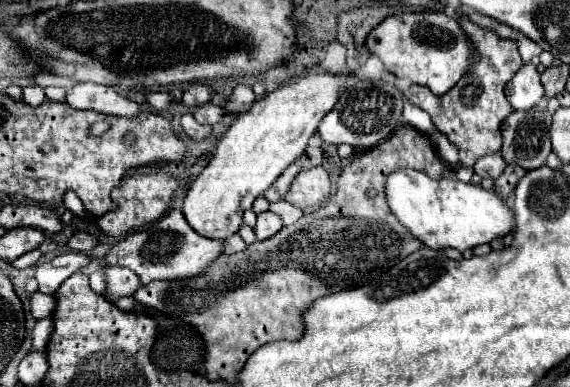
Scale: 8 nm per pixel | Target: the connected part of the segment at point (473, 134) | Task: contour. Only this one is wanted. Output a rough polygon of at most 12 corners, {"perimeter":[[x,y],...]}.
{"perimeter":[[458,16],[478,60],[444,96],[412,84],[460,164],[502,146],[504,86],[524,62],[514,40]]}

